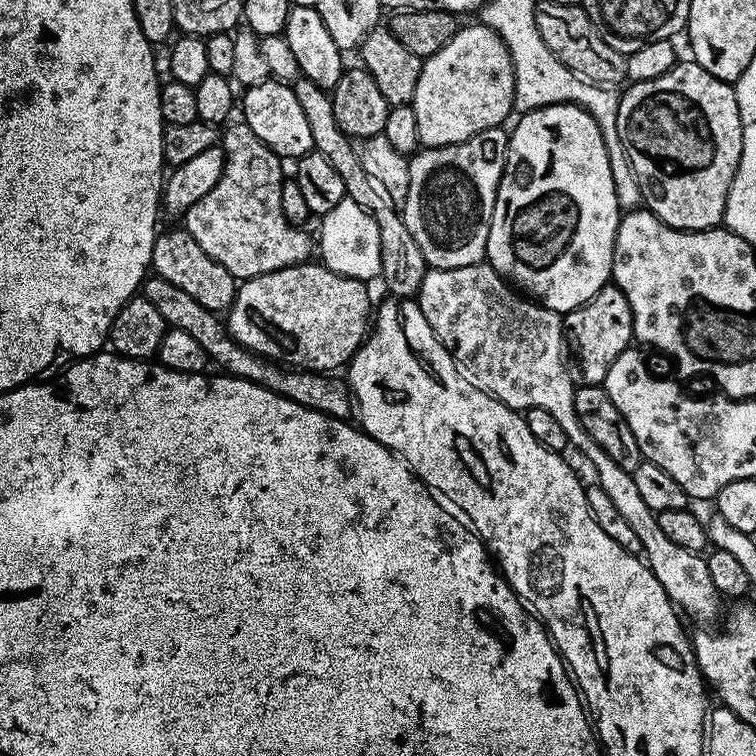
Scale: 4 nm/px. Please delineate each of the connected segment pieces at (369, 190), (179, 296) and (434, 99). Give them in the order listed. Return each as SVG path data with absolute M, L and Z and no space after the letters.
M303 78L297 79L294 87L298 103L302 105L302 111L306 113L306 122L310 125L313 149L320 152L322 158L327 158L330 166L334 166L334 170L338 170L338 175L342 177L345 197L358 202L358 206L362 206L362 210L366 210L366 214L370 214L370 218L378 222L378 238L382 238L382 266L379 279L384 280L385 286L388 287L387 295L392 298L415 297L420 291L422 278L428 273L430 265L426 262L422 250L418 250L414 234L406 230L403 215L394 206L390 206L390 202L386 202L386 198L376 189L374 182L370 182L362 162L358 162L356 144L352 137L347 136L342 130L342 126L338 126L334 118L331 95L314 82Z
M155 274L149 275L142 285L142 294L146 298L146 302L150 302L158 309L158 314L162 314L165 325L168 328L177 328L178 330L186 330L186 334L191 334L194 342L198 342L198 346L202 346L202 350L208 356L209 361L213 365L217 364L217 369L223 370L229 376L237 376L239 380L249 380L251 384L262 386L266 390L276 392L280 396L286 397L288 400L298 402L307 408L313 408L319 412L325 412L327 416L337 418L348 418L353 415L354 401L351 391L343 379L335 380L335 375L325 374L320 370L297 370L291 366L285 366L275 360L267 360L264 356L260 356L257 352L252 352L248 348L242 347L240 343L229 334L225 321L221 319L217 313L206 310L206 306L202 306L202 302L198 302L194 298L190 298L190 294L186 294L186 290L178 290L178 286L174 286L170 282L166 282L166 278Z
M475 22L469 28L457 27L454 38L438 50L438 54L427 57L420 65L418 86L414 86L411 106L414 118L418 118L418 138L424 148L441 148L447 144L466 142L474 134L487 128L501 127L504 119L514 112L514 66L506 42L493 28Z

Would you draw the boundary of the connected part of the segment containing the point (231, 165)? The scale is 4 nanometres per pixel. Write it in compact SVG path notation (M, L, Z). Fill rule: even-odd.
M231 124L222 132L222 174L210 194L202 194L202 198L184 213L182 227L214 262L226 266L237 281L243 282L305 263L311 252L313 255L314 240L304 233L303 227L292 224L286 214L282 214L282 186L286 173L280 169L281 157L272 152L248 124Z

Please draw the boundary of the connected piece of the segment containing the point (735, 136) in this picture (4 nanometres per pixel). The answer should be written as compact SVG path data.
M677 62L672 69L658 78L649 80L637 80L629 83L623 89L620 105L618 106L618 134L622 138L622 146L630 158L632 173L636 175L636 181L640 187L640 195L647 211L652 212L662 222L666 222L671 228L683 228L686 232L701 232L703 228L715 228L724 219L728 192L732 189L732 183L736 177L736 171L742 158L742 122L738 114L738 102L736 101L736 89L727 80L714 78L702 66L695 62Z

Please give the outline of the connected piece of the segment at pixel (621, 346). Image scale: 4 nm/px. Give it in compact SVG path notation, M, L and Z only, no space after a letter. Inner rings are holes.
M609 282L590 298L588 303L563 317L570 348L576 351L576 360L580 363L580 372L584 375L583 383L588 386L603 385L610 366L623 352L629 351L633 343L632 327L634 314L630 310L630 302L626 302L626 294Z

